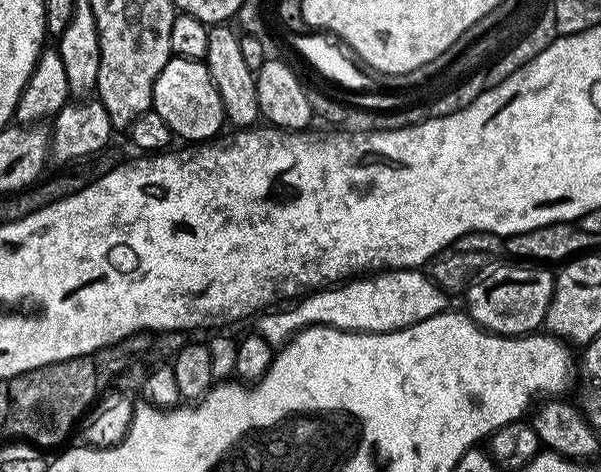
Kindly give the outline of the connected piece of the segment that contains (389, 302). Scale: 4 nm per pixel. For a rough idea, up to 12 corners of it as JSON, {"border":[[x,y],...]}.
{"border":[[417,269],[377,271],[266,312],[274,347],[308,325],[390,333],[446,312]]}

